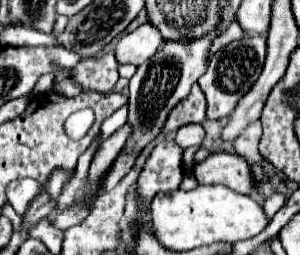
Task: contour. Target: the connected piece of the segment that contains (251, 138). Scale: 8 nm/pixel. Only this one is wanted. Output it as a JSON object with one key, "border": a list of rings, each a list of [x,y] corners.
{"border":[[[260,120],[252,122],[236,140],[234,140],[234,148],[236,152],[246,158],[254,170],[254,176],[256,176],[256,182],[258,182],[258,192],[262,192],[262,184],[266,182],[266,176],[262,174],[262,168],[260,168],[260,162],[262,162],[262,156],[258,154],[258,142],[260,142],[260,136],[262,136],[262,124]]]}

